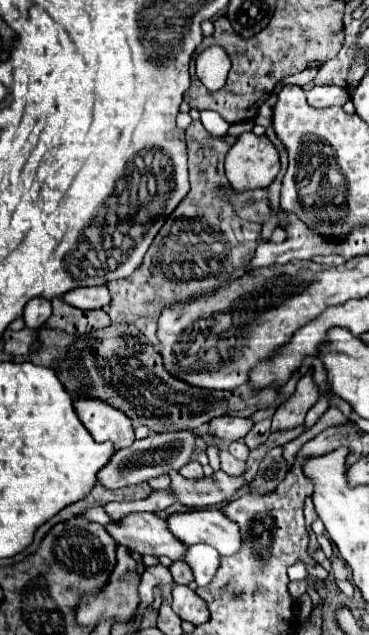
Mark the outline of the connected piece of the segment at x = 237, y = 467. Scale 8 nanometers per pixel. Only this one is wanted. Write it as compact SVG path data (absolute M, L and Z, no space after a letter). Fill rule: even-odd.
M226 450L220 452L220 460L222 460L222 470L224 470L228 476L242 476L244 470L246 470L246 462L232 458Z

